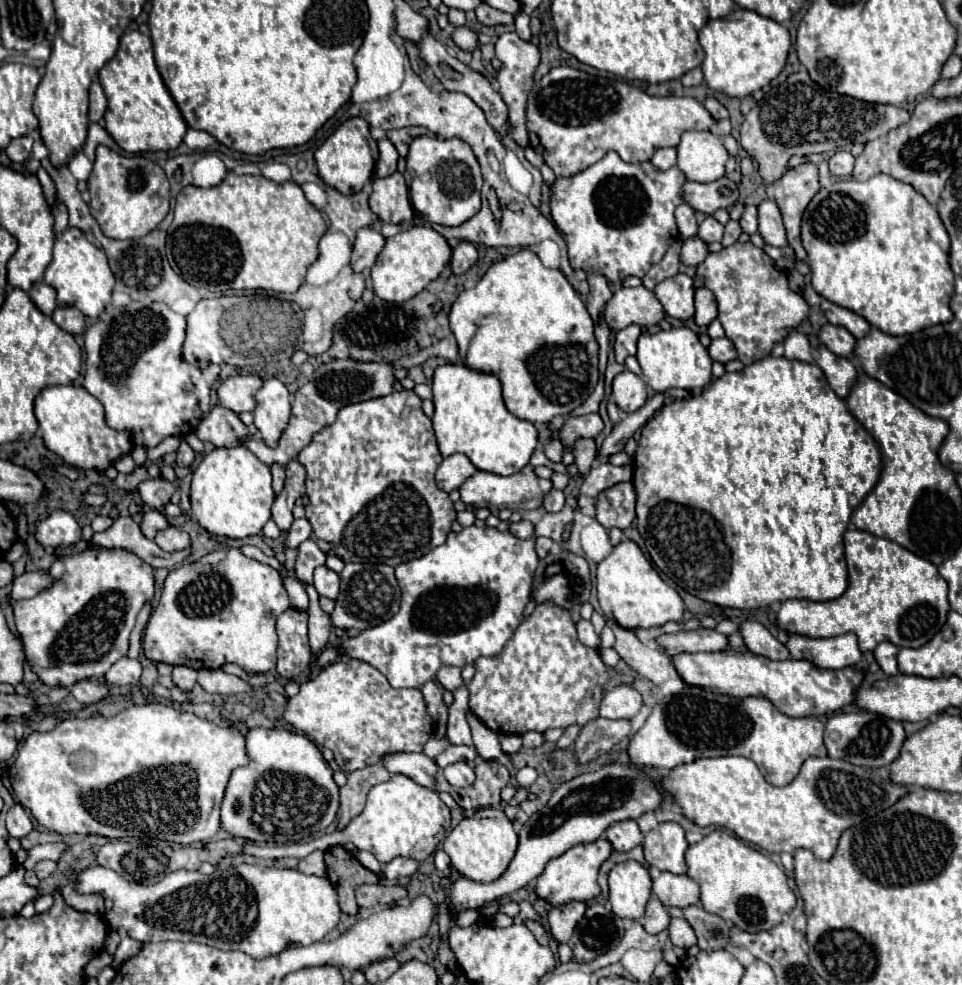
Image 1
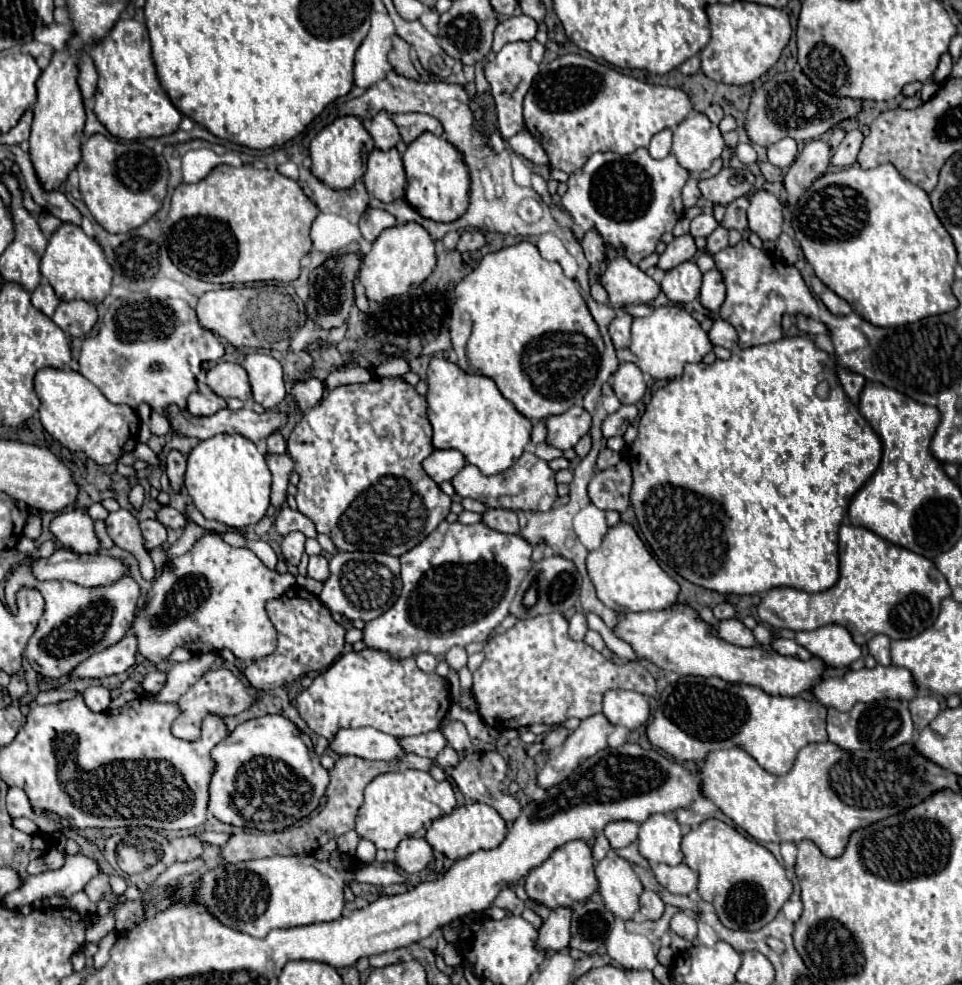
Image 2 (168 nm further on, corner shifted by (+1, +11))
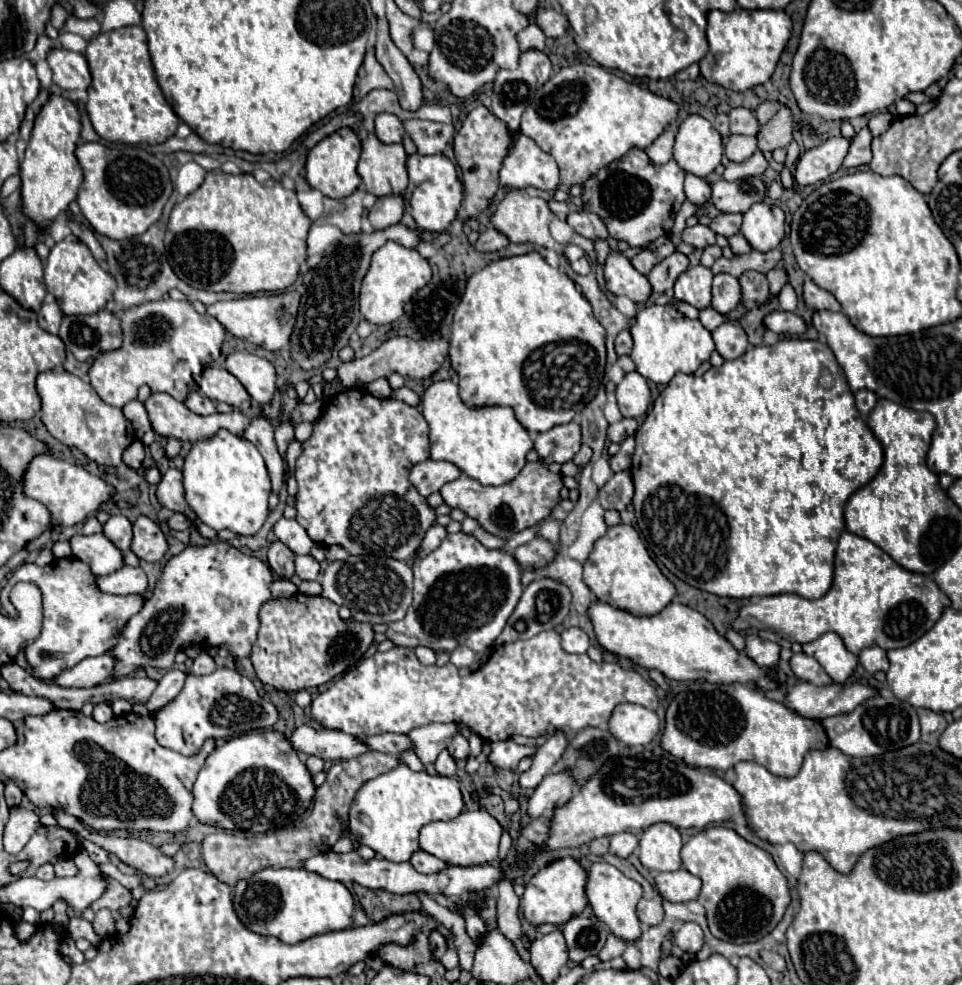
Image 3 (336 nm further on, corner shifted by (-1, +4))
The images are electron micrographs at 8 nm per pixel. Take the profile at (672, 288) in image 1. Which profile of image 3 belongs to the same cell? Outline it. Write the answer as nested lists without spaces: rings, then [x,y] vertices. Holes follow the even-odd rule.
[[[697,265],[683,271],[675,281],[675,299],[687,301],[697,309],[711,307],[711,269]]]

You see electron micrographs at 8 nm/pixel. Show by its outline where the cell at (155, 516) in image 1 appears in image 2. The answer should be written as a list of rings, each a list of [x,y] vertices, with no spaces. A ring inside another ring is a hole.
[[[161,506],[155,516],[165,528],[185,528],[185,524],[187,524],[185,516],[181,516],[181,512],[177,512],[171,506]]]

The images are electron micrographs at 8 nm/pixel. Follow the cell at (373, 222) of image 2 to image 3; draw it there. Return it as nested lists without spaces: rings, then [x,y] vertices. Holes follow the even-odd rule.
[[[387,195],[379,197],[377,203],[369,209],[369,221],[375,229],[385,229],[389,225],[395,225],[403,217],[403,197],[401,195]]]

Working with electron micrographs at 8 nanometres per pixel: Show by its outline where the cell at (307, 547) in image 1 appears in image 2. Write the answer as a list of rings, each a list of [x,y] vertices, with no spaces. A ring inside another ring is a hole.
[[[291,532],[283,538],[283,554],[285,558],[291,562],[291,564],[299,564],[301,562],[301,556],[305,552],[305,536],[301,532]]]

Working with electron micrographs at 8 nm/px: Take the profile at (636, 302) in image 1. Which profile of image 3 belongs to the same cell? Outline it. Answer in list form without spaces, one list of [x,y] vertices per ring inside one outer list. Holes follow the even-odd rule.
[[[611,251],[605,261],[605,287],[613,295],[625,295],[635,303],[645,303],[651,295],[651,285],[631,261],[619,251]]]

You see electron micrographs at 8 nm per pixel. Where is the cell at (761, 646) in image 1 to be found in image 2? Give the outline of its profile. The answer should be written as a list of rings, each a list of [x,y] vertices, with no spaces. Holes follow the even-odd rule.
[[[773,634],[773,642],[771,642],[771,648],[775,652],[779,652],[781,656],[795,656],[795,658],[801,658],[801,660],[807,660],[811,658],[811,652],[807,652],[803,646],[799,646],[795,640],[787,640],[787,638],[781,638],[777,634]]]

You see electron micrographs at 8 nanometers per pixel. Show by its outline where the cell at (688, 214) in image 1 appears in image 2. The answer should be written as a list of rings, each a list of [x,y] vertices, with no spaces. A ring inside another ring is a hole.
[[[691,176],[689,182],[687,182],[685,188],[683,188],[683,206],[685,206],[685,210],[691,208],[691,206],[695,206],[697,200],[699,200],[699,196],[701,196],[701,192],[699,192],[699,188],[697,188],[697,178]]]

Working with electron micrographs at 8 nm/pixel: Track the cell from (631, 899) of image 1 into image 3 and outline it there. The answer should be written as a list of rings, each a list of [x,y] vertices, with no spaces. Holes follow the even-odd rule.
[[[595,861],[589,871],[587,871],[587,885],[585,885],[585,895],[589,901],[589,907],[593,909],[593,915],[603,921],[611,933],[619,939],[623,939],[625,943],[633,943],[641,937],[641,923],[637,919],[635,907],[637,901],[641,899],[641,885],[635,883],[633,879],[625,877],[617,867],[605,863],[605,861]]]

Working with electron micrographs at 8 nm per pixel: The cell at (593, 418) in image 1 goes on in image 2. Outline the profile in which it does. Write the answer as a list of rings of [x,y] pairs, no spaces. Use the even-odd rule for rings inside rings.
[[[571,406],[567,412],[547,418],[547,444],[569,450],[577,444],[577,440],[589,432],[591,428],[591,414],[583,406]]]

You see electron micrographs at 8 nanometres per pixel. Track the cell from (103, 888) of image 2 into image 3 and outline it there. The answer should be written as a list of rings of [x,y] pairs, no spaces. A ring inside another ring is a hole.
[[[111,879],[111,889],[107,889],[107,893],[103,893],[103,897],[99,901],[95,901],[95,905],[91,905],[93,911],[99,911],[103,907],[117,911],[119,907],[125,907],[133,901],[133,895],[127,887],[123,887],[121,883],[117,883],[115,879]]]

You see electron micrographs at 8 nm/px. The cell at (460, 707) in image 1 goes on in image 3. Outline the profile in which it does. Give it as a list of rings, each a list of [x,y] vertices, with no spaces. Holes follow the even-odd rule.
[[[455,737],[451,741],[447,751],[451,753],[453,759],[467,759],[467,755],[469,755],[469,743],[467,743],[465,737]]]

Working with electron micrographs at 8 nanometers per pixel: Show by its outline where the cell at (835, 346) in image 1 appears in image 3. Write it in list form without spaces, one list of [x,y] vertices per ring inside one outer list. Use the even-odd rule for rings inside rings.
[[[771,311],[765,315],[763,319],[763,325],[773,331],[773,333],[779,333],[779,335],[803,335],[807,325],[805,321],[795,315],[795,313],[789,313],[789,311]]]

